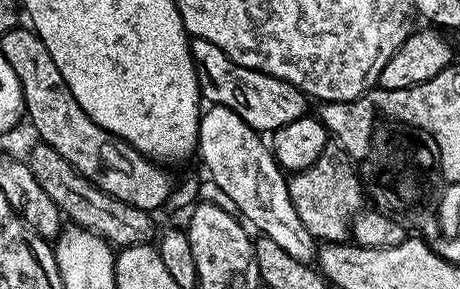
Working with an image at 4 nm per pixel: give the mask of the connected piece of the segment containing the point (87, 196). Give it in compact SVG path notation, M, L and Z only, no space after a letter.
M36 142L32 153L26 156L26 162L34 178L38 178L38 186L42 186L46 194L50 194L54 206L58 206L67 219L69 216L72 219L69 221L75 227L98 234L117 249L152 244L157 239L158 227L156 228L149 213L138 210L138 206L130 206L94 186L83 174L76 172L74 166L70 166L70 162L66 162L66 158L62 158L62 154L58 154L58 150L54 150L49 144Z

